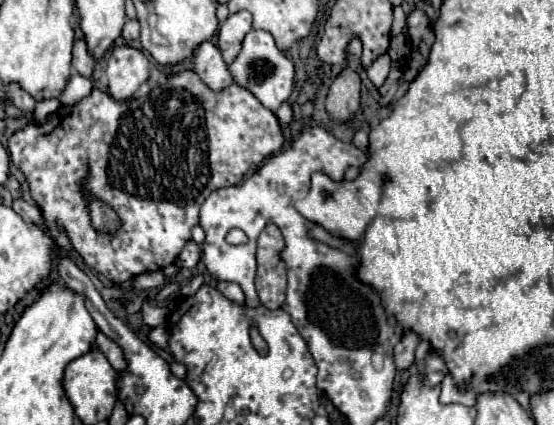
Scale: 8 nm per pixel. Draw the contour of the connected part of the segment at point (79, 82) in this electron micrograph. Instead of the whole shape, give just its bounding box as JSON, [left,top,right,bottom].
[59,74,93,106]

